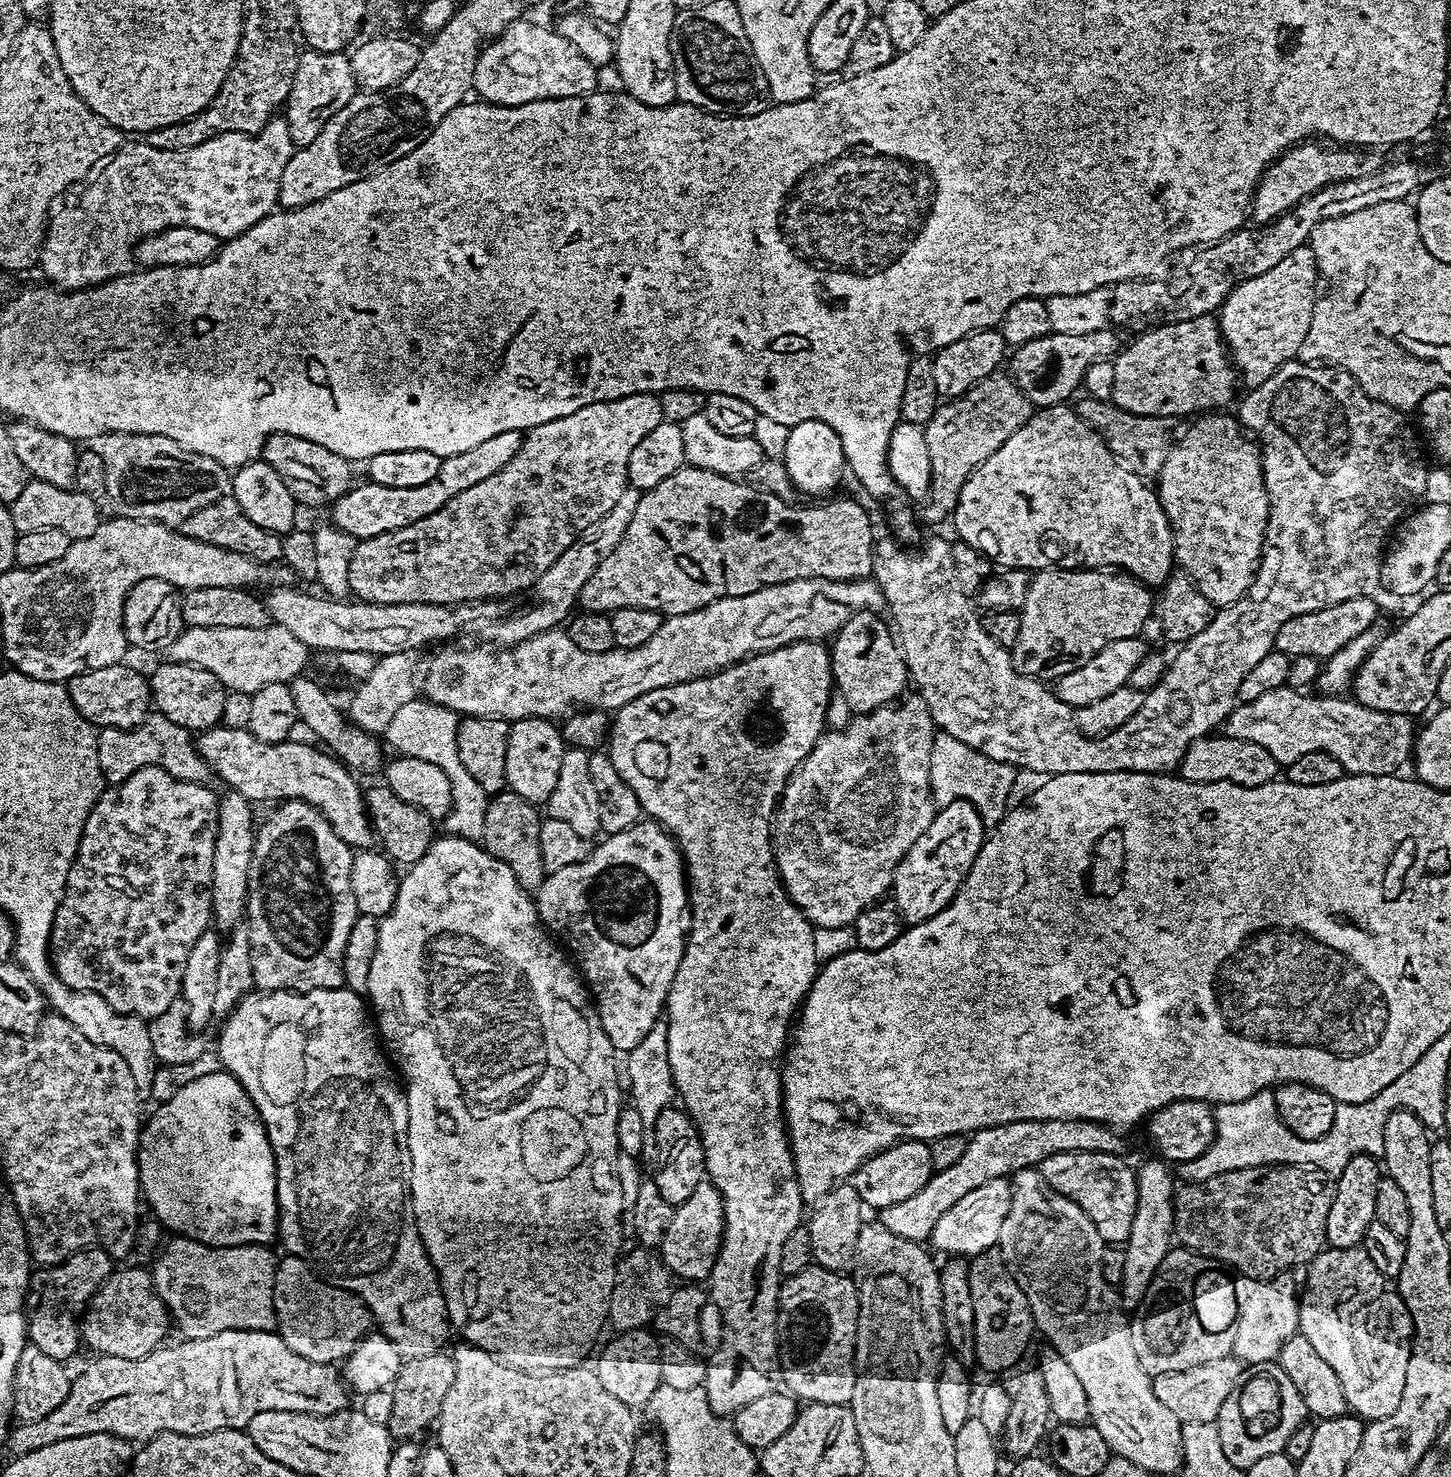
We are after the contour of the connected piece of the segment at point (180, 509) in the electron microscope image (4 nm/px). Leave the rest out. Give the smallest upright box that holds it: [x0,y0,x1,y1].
[98,432,232,526]

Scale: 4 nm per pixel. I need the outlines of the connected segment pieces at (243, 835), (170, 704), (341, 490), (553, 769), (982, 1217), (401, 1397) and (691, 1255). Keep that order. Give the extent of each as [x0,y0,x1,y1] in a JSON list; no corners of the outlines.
[[211,790,256,934],[150,663,230,734],[263,432,353,508],[506,716,566,806],[930,1177,1012,1258],[386,1352,454,1442],[658,1182,724,1282]]

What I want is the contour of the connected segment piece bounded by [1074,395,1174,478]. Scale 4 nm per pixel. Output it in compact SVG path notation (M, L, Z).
M1085 395L1083 399L1075 401L1074 411L1076 415L1080 416L1082 422L1089 424L1100 435L1102 442L1114 454L1117 462L1127 472L1133 472L1141 478L1159 477L1162 466L1168 457L1168 451L1174 443L1173 421L1167 416L1130 414L1112 403L1111 400L1095 400L1090 395Z

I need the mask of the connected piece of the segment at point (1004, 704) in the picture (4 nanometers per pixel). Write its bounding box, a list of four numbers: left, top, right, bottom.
[872,358,1430,776]

